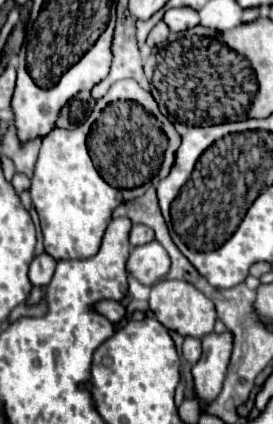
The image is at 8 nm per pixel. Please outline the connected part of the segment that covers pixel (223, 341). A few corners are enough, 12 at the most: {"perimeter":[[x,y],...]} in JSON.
{"perimeter":[[231,332],[203,338],[193,366],[199,400],[217,398],[231,356]]}

